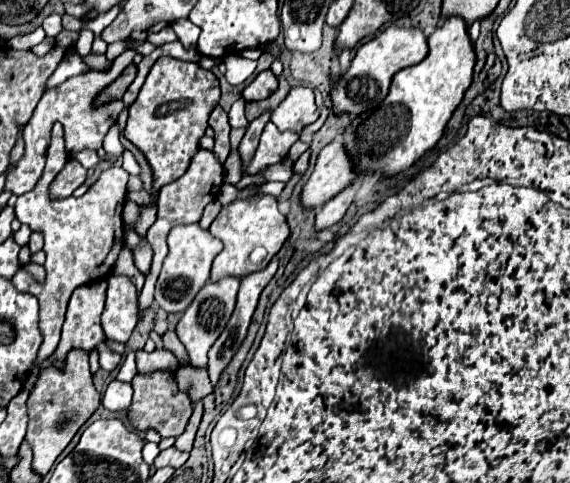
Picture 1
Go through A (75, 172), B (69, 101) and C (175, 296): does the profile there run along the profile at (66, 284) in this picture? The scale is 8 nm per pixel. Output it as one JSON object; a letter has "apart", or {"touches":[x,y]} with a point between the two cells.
{"A":{"touches":[50,185]},"B":{"touches":[45,155]},"C":"apart"}

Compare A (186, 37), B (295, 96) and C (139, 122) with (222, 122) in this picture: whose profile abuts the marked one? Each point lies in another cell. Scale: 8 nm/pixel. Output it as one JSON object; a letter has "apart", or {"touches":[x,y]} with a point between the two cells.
{"A":"apart","B":"apart","C":{"touches":[209,115]}}

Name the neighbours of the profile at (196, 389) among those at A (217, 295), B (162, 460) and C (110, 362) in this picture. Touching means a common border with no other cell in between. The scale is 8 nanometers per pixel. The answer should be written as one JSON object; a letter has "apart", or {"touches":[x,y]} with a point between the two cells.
{"A":{"touches":[197,367]},"B":"apart","C":"apart"}

